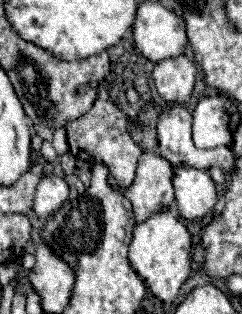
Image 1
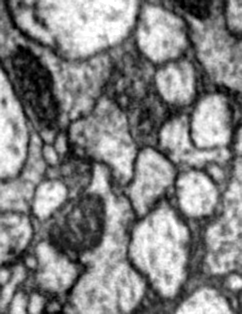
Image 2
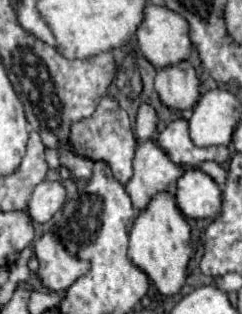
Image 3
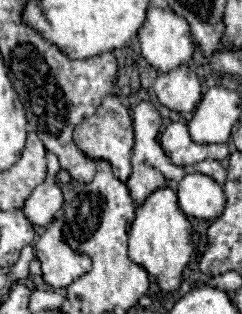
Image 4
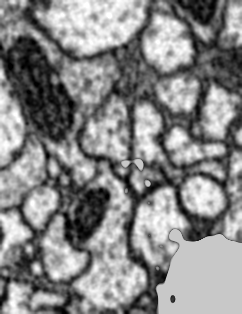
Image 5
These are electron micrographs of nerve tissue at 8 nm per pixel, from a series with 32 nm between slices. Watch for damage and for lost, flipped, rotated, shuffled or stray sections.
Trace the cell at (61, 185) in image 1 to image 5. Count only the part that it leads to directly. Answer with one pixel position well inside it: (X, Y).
(39, 205)

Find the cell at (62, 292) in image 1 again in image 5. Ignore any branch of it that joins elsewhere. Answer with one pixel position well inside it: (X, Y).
(63, 262)

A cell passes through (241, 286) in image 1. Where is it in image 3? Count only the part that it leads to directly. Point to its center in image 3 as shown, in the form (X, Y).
(232, 282)

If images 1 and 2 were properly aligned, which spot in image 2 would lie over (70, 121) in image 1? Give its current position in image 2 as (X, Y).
(70, 121)

